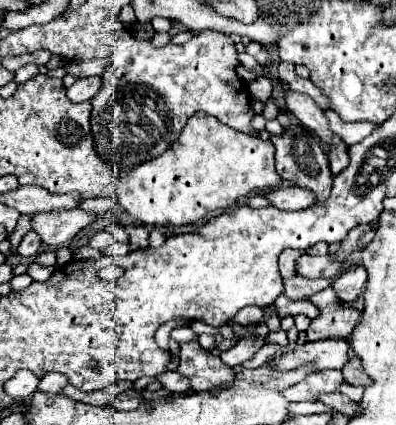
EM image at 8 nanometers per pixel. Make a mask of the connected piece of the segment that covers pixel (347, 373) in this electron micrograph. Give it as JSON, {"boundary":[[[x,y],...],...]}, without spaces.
{"boundary":[[[352,356],[346,362],[346,366],[342,368],[342,374],[344,374],[344,382],[348,382],[352,386],[368,386],[368,384],[372,384],[372,380],[366,378],[366,374],[362,372],[360,358],[356,358],[356,356]]]}

